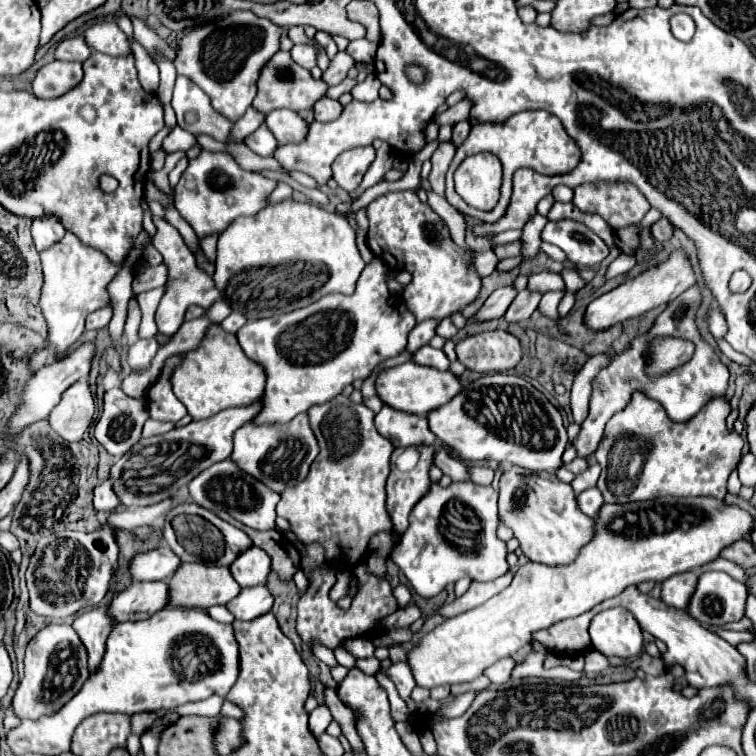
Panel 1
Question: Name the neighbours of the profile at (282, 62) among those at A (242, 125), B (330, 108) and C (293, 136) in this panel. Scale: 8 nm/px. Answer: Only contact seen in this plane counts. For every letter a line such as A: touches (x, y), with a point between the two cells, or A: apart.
A: touches (258, 111)
B: touches (316, 101)
C: touches (282, 108)

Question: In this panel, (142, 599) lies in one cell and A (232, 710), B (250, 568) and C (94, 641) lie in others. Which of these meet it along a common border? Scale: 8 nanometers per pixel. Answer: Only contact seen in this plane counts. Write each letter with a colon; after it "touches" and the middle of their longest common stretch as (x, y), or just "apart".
A: apart
B: apart
C: touches (110, 614)

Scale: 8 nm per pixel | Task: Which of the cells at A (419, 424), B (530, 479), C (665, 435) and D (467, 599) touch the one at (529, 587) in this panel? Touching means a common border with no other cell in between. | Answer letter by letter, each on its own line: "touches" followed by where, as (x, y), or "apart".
A: apart
B: touches (576, 556)
C: touches (664, 496)
D: touches (485, 601)

